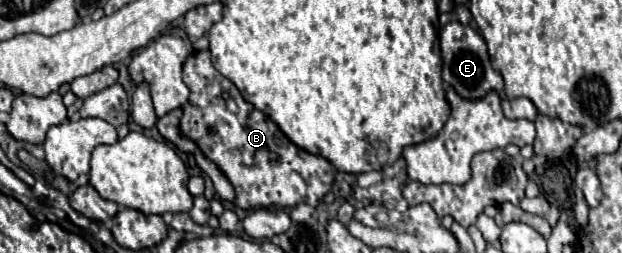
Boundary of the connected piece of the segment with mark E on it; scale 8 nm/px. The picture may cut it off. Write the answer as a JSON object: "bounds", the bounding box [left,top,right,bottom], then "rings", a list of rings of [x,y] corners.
{"bounds":[438,21,504,99],"rings":[[[450,21],[443,26],[438,34],[440,49],[442,49],[442,59],[444,59],[444,69],[442,69],[442,79],[452,85],[462,97],[466,99],[480,99],[484,97],[490,89],[502,91],[504,83],[500,73],[496,73],[490,65],[490,57],[486,51],[486,43],[480,37],[478,31],[474,31],[470,25],[462,25],[458,21]]]}

